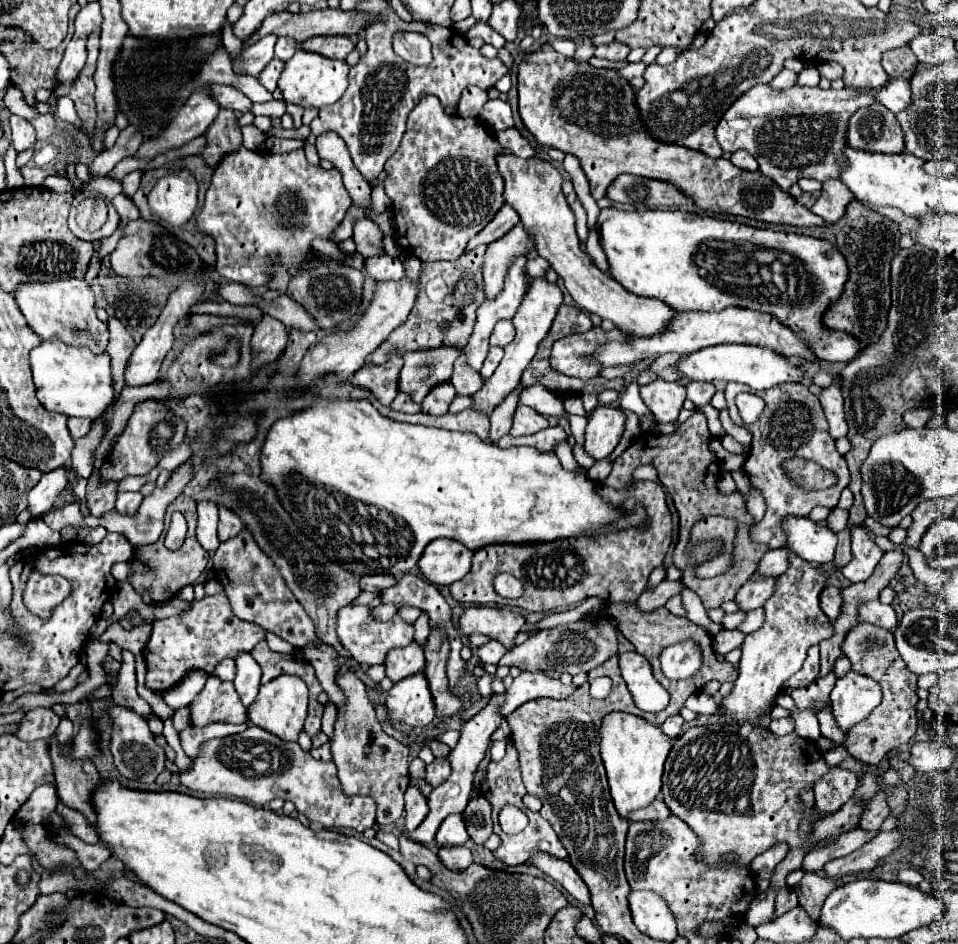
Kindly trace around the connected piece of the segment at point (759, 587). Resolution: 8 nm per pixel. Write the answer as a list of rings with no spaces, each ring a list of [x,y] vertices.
[[[754,577],[742,585],[736,593],[736,603],[742,611],[752,611],[756,607],[762,607],[766,599],[774,595],[774,585],[778,583],[778,577]]]

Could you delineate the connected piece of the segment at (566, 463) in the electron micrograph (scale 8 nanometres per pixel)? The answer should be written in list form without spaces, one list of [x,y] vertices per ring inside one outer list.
[[[563,441],[562,443],[560,443],[560,445],[557,445],[554,452],[558,457],[561,465],[566,470],[578,471],[583,474],[587,474],[588,470],[579,466],[578,463],[575,461],[572,454],[572,448],[568,445],[567,441]]]

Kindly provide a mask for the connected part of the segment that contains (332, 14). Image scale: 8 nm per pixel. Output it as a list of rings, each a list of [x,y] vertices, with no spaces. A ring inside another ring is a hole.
[[[312,9],[308,13],[290,13],[290,11],[282,11],[282,13],[272,13],[270,17],[266,17],[266,21],[262,21],[260,29],[252,33],[252,37],[248,37],[244,41],[244,47],[250,47],[254,41],[266,37],[266,35],[276,35],[276,37],[288,37],[294,39],[296,43],[302,43],[310,37],[316,35],[352,35],[358,33],[362,27],[366,27],[370,23],[372,17],[360,15],[356,11],[342,11],[342,9]]]

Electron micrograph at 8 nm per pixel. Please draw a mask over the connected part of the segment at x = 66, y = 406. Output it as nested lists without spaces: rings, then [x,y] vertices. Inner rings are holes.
[[[42,341],[30,353],[30,367],[36,385],[38,401],[56,413],[64,413],[68,417],[100,417],[114,401],[114,381],[112,381],[112,365],[110,355],[100,353],[94,355],[90,349],[68,347],[62,341]]]

